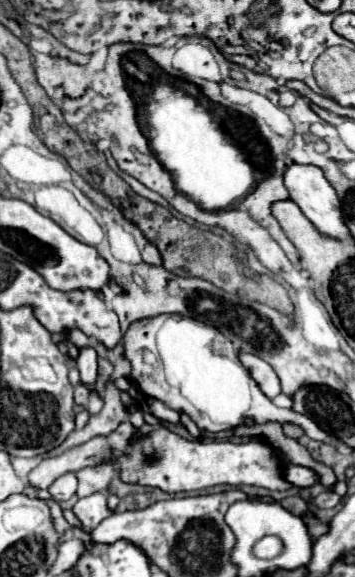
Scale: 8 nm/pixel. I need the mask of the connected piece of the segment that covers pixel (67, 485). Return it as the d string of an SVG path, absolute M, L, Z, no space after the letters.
M73 472L59 476L59 478L49 486L49 494L51 494L55 500L59 500L59 502L69 500L69 498L75 494L75 490L77 490L77 476L75 476Z

